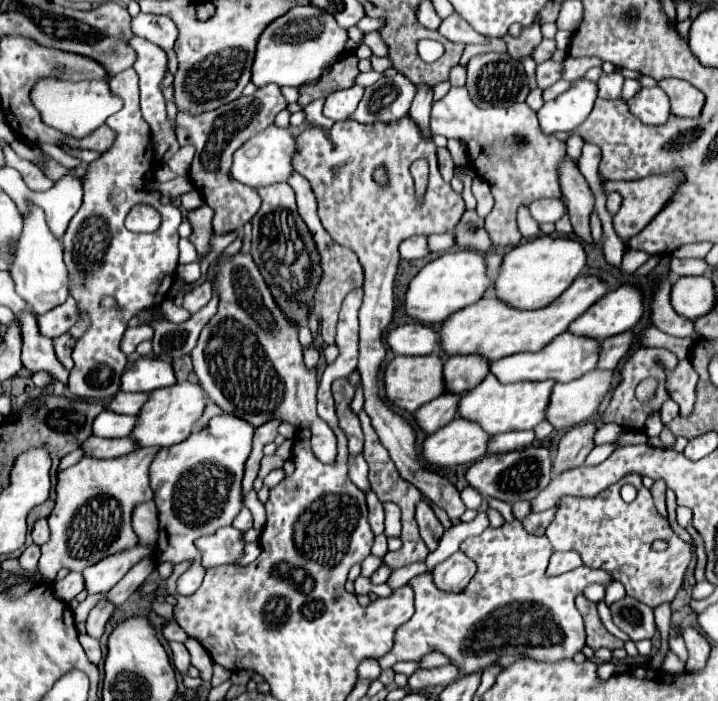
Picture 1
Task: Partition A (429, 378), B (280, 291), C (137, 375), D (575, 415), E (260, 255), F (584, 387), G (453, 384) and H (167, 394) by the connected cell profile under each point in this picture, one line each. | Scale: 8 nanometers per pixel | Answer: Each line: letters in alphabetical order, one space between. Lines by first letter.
A
B E
C
D F
G
H

